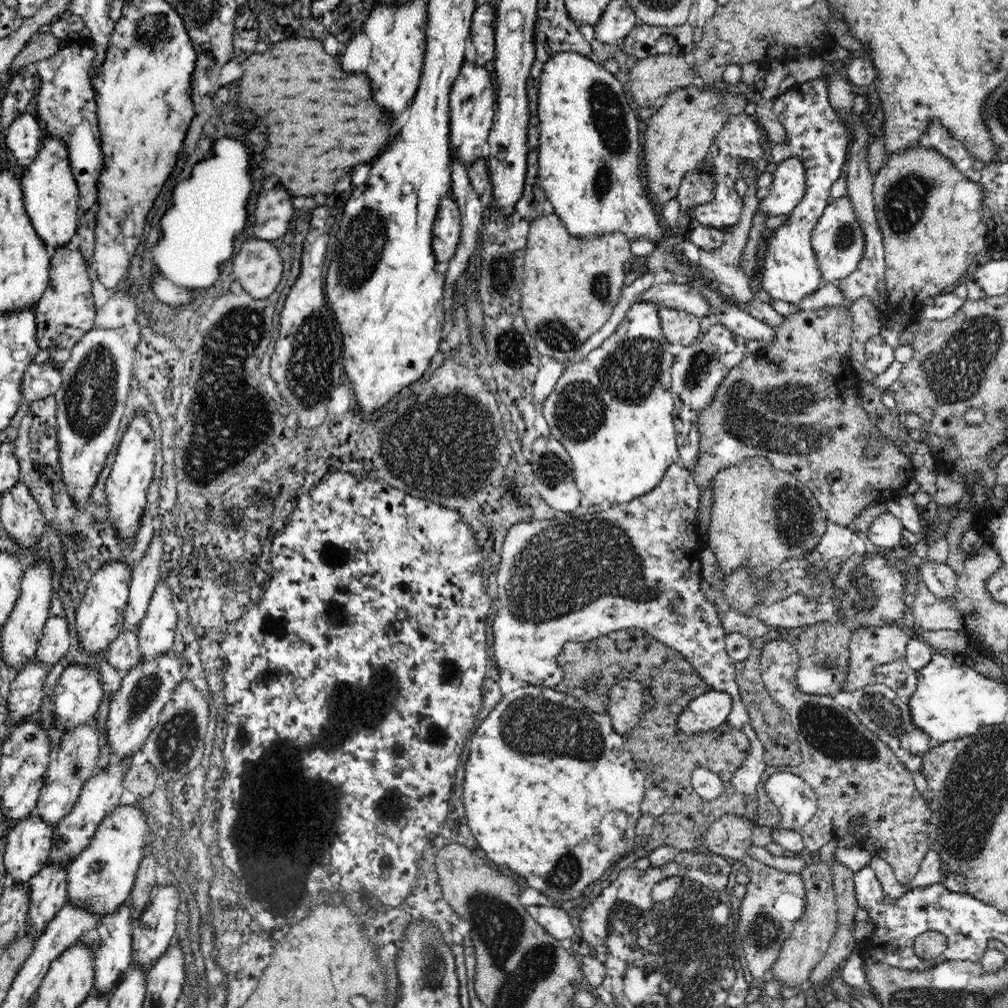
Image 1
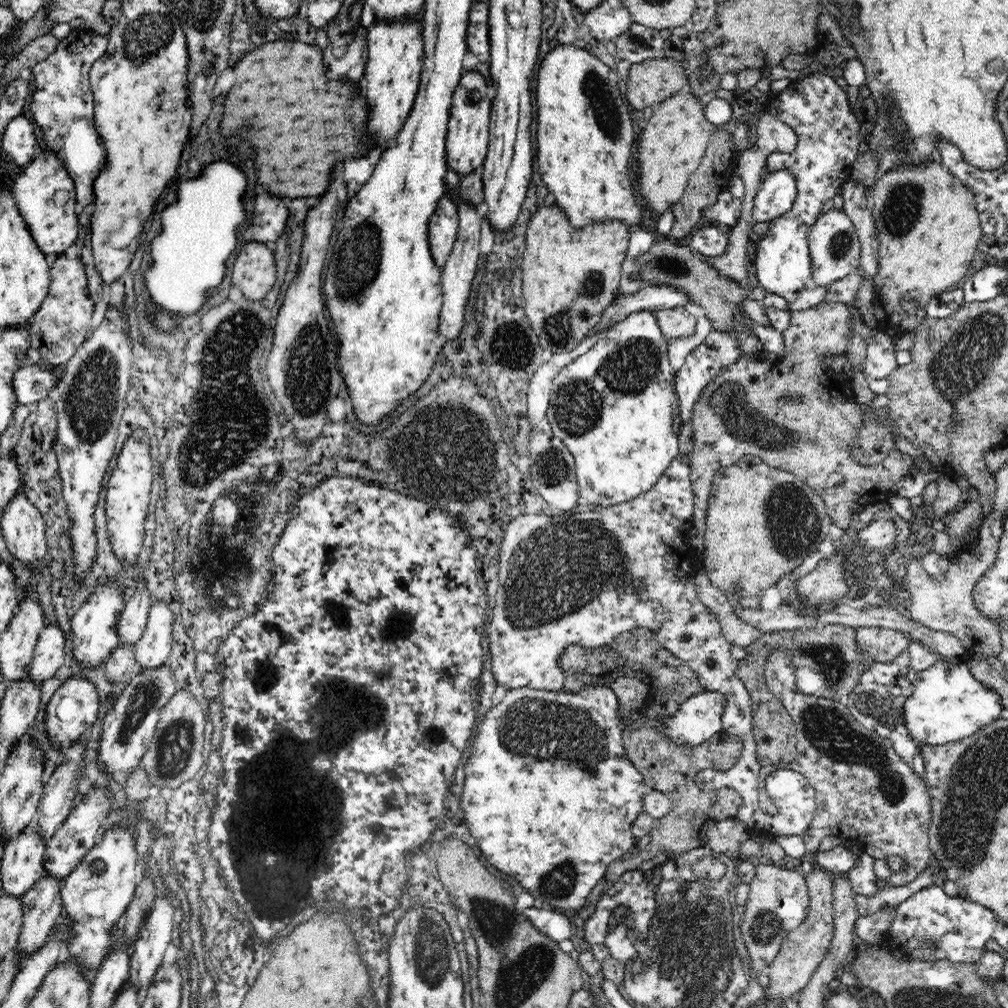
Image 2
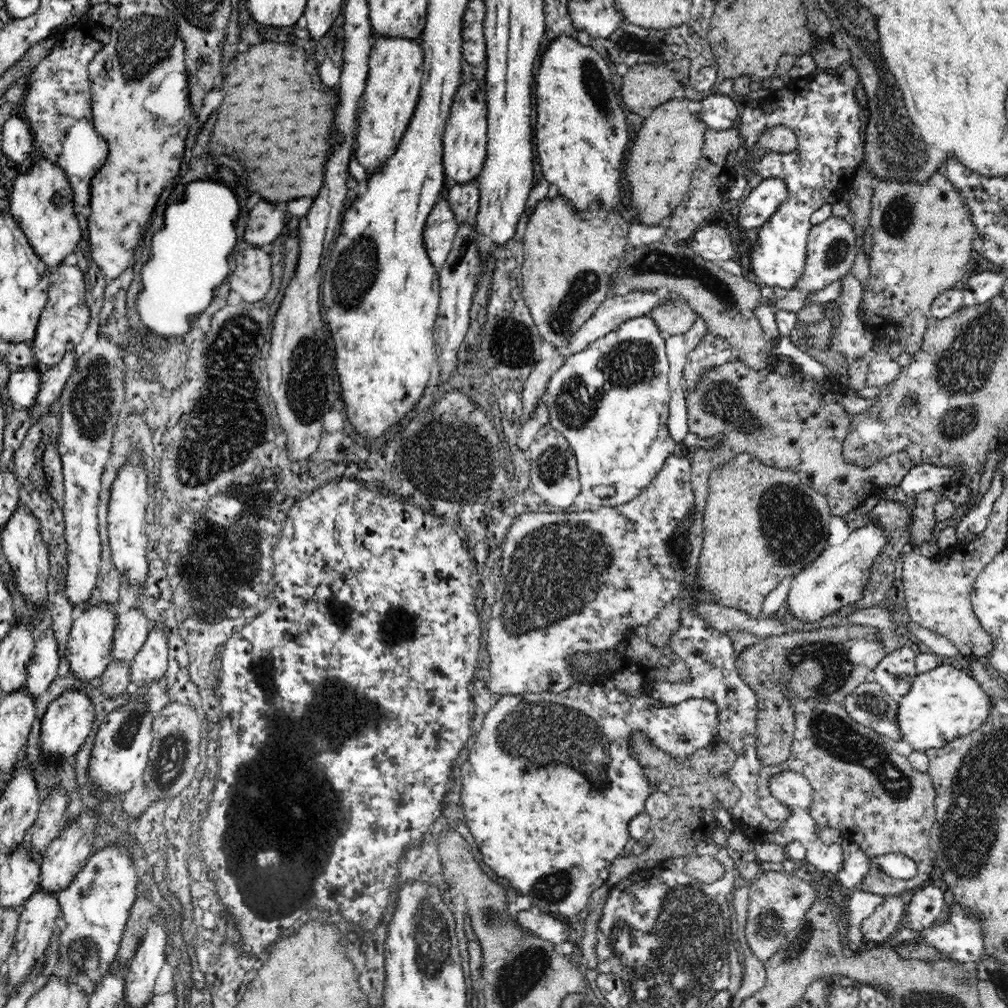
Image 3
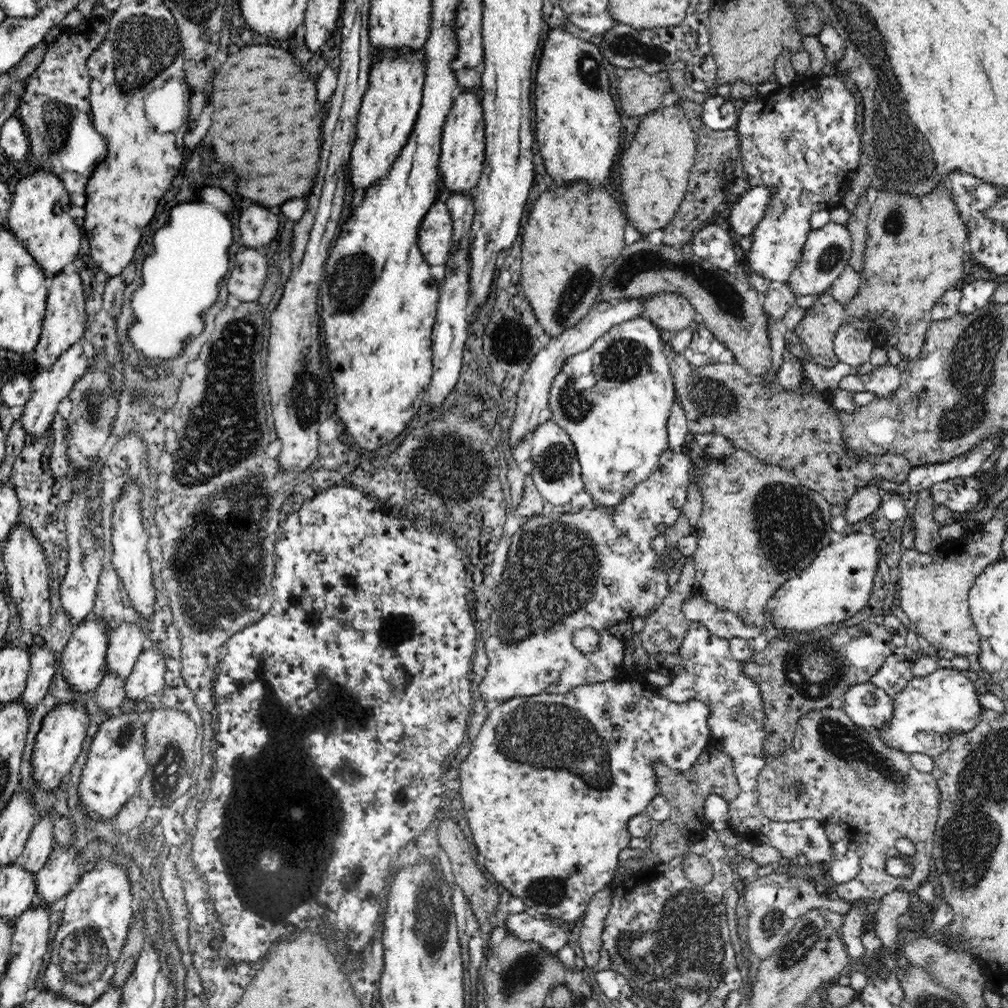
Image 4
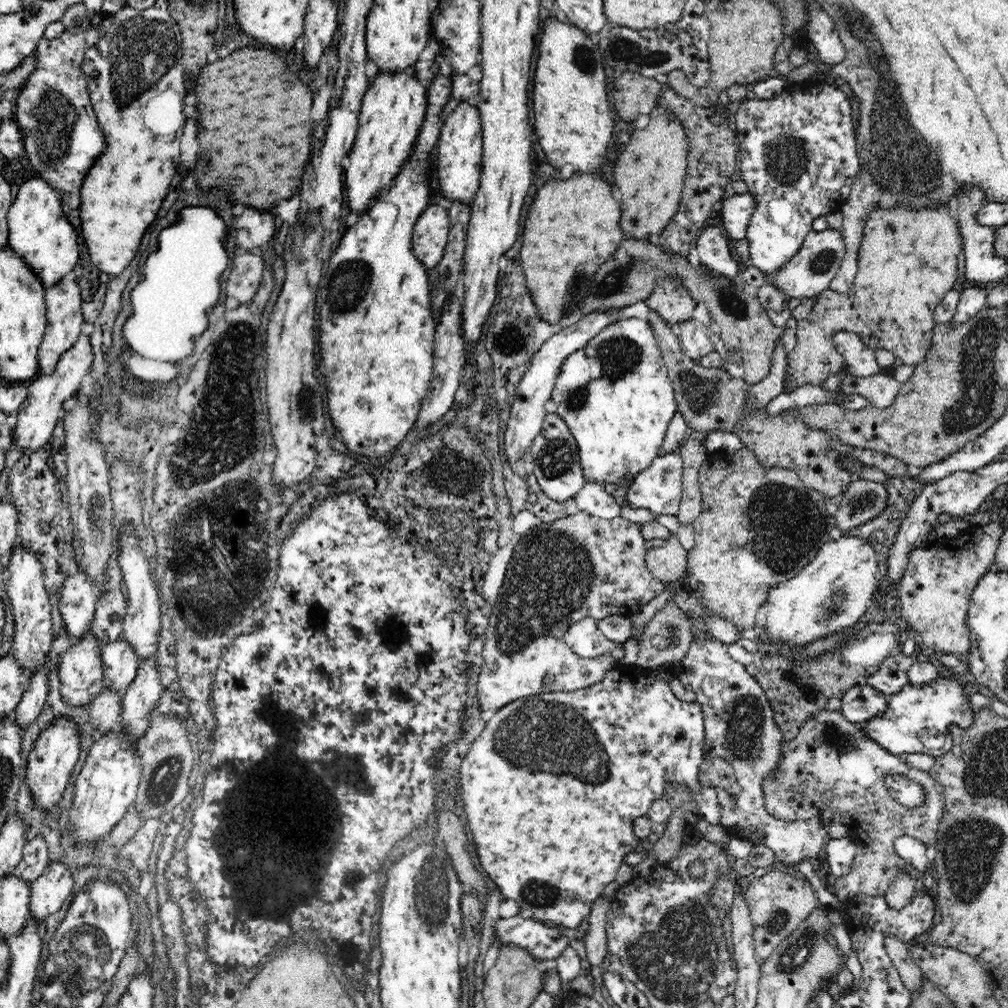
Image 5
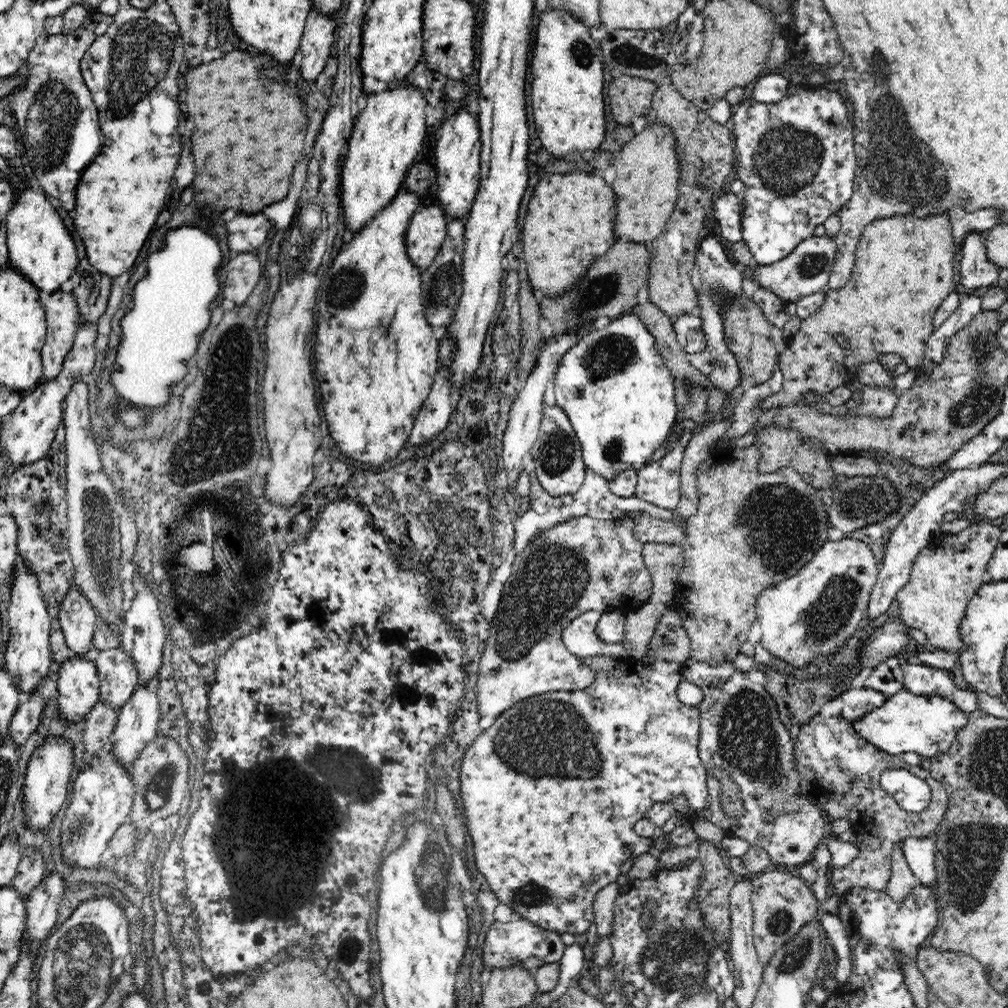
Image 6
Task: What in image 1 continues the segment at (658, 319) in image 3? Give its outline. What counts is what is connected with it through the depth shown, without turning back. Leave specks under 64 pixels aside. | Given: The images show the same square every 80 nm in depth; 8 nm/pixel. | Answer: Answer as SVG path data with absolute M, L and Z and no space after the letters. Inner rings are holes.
M670 307L659 308L658 316L667 342L678 342L687 347L697 341L698 334L700 334L699 317L685 310Z

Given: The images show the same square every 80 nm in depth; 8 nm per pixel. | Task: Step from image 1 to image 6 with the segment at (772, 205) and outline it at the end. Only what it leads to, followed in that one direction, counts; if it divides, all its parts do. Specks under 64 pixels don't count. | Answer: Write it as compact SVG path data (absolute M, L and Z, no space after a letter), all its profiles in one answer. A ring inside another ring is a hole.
M725 192L712 202L714 219L720 226L720 234L730 244L742 240L742 200L739 195Z

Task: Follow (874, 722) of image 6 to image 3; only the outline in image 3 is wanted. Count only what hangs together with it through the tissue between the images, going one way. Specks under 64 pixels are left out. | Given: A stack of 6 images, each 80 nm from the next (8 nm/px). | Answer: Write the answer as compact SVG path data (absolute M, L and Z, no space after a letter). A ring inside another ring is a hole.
M941 660L932 670L917 673L910 690L898 701L896 718L900 737L914 751L923 753L974 732L993 712L992 700L980 683L967 670L948 660Z

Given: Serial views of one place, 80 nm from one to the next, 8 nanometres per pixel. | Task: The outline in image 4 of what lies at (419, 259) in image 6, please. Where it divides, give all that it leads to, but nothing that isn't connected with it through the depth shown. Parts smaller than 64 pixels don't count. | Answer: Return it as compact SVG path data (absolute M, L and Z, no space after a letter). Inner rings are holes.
M436 201L418 228L418 247L433 268L444 266L450 253L453 222L445 202Z

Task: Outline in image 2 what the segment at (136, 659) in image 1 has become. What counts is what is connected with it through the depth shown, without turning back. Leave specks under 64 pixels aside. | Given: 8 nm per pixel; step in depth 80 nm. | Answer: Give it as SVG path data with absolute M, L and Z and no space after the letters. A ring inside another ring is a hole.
M119 642L112 650L110 658L105 661L104 666L106 677L110 683L126 684L137 674L139 669L140 665L136 661L134 649L131 646L120 646Z

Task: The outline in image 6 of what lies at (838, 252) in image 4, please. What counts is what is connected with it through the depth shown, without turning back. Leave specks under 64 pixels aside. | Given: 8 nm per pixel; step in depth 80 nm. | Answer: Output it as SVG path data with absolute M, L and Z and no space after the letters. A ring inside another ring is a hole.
M812 235L804 239L796 248L782 260L768 266L753 263L753 279L760 287L767 288L778 296L783 302L789 304L800 298L812 295L828 288L832 268L836 262L836 241L835 237L828 235Z

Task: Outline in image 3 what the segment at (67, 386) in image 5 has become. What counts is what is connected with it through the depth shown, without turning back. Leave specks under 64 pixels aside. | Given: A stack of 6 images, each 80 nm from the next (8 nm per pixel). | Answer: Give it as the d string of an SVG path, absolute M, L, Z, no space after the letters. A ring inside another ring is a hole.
M68 352L58 364L49 368L42 368L40 372L40 390L38 390L38 396L34 400L34 405L37 406L35 410L35 416L30 417L32 420L43 417L49 406L56 400L58 400L60 393L64 390L66 381L72 372L75 371L76 361L78 356L72 352Z

